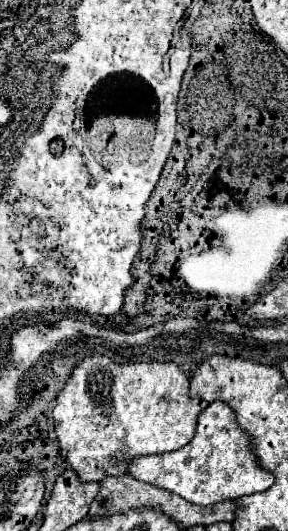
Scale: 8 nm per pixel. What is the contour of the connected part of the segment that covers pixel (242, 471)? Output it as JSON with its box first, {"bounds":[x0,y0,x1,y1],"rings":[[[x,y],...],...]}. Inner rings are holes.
{"bounds":[128,403,272,505],"rings":[[[210,403],[198,417],[194,439],[178,451],[164,455],[138,457],[128,465],[128,473],[140,481],[168,489],[194,505],[214,505],[218,501],[236,499],[266,491],[272,475],[266,473],[250,453],[250,441],[234,421],[234,413],[226,403]]]}

